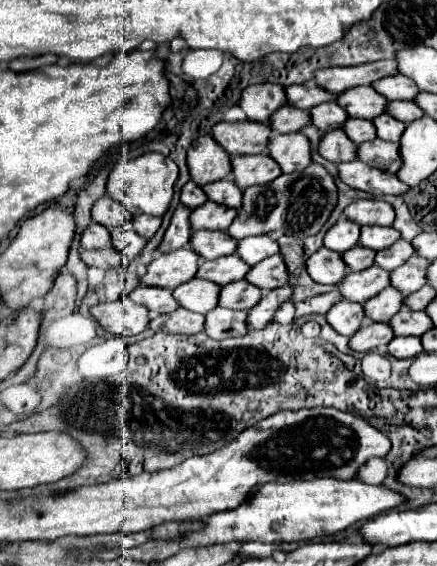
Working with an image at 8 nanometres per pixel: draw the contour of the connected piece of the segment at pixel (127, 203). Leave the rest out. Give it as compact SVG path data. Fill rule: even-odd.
M143 153L137 159L121 159L115 169L109 173L107 177L107 193L117 199L131 215L155 215L161 217L167 207L169 201L173 197L173 185L177 181L179 169L171 159L165 159L165 155L161 153Z

